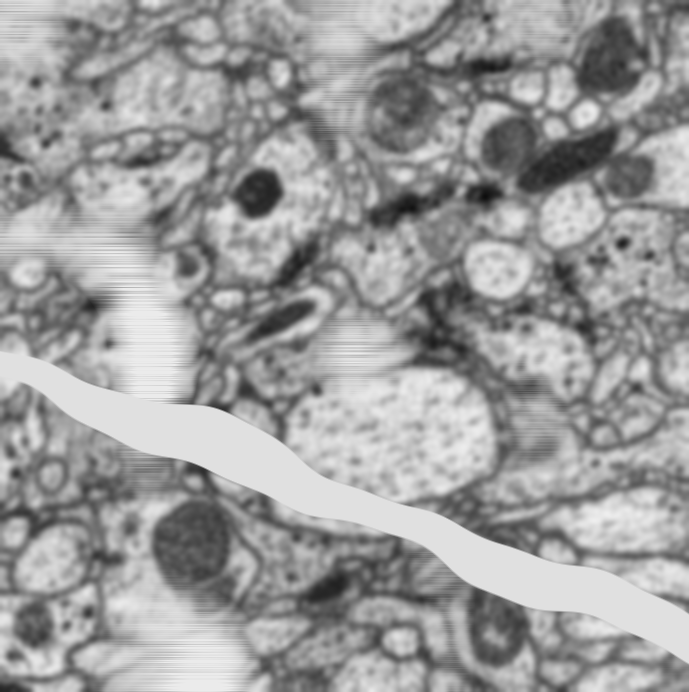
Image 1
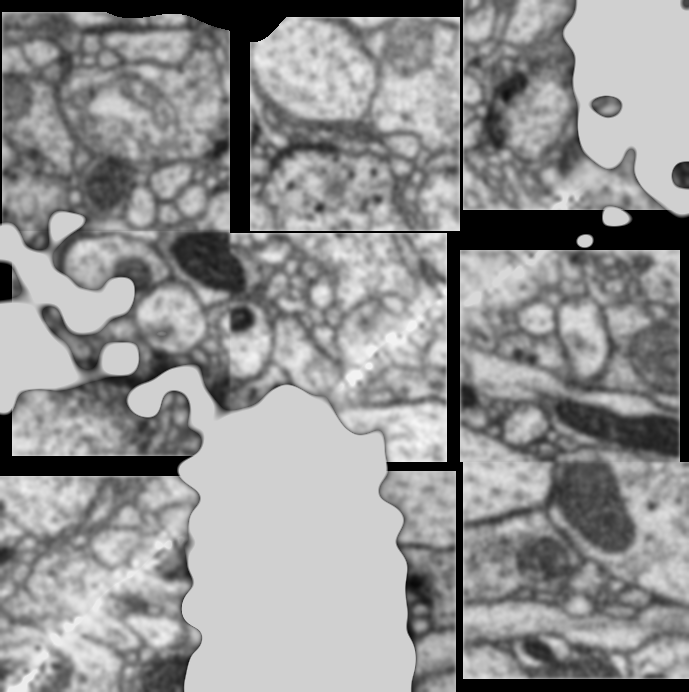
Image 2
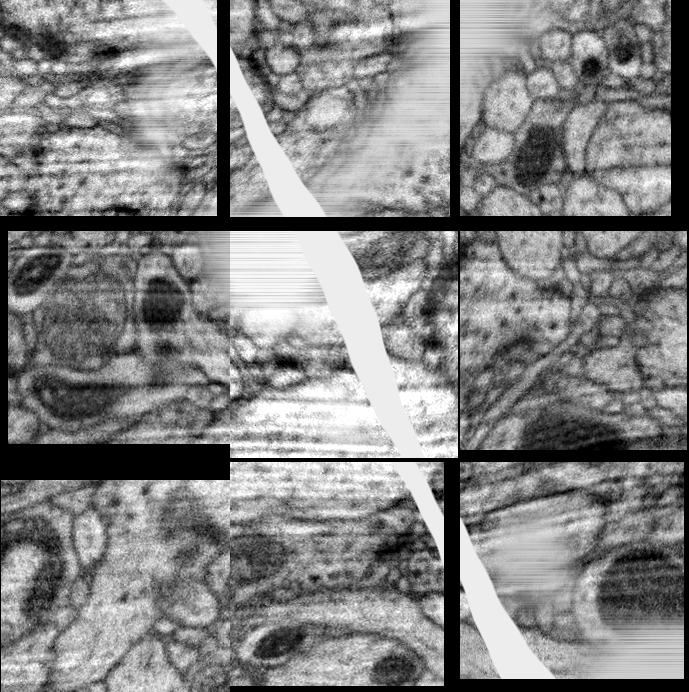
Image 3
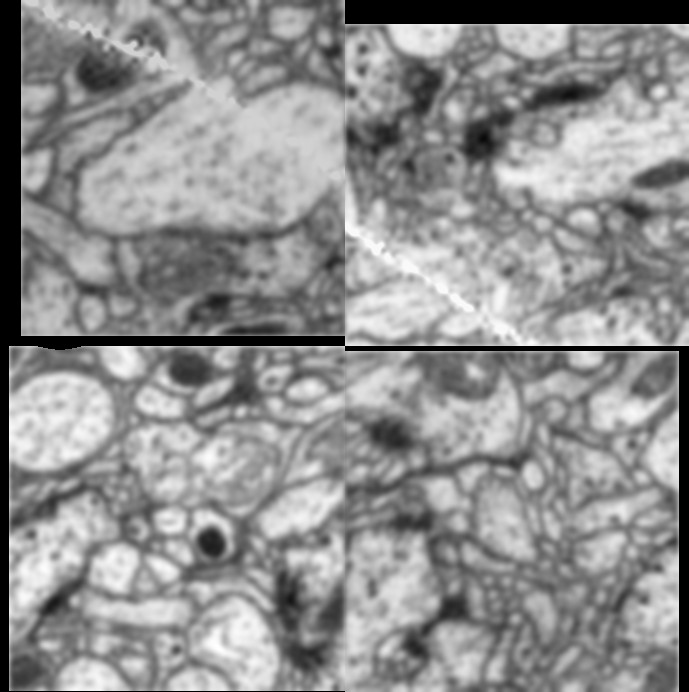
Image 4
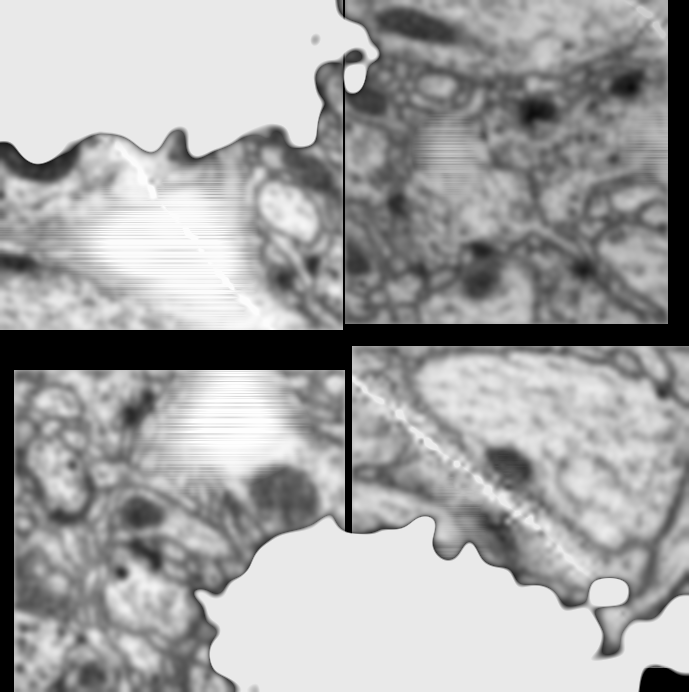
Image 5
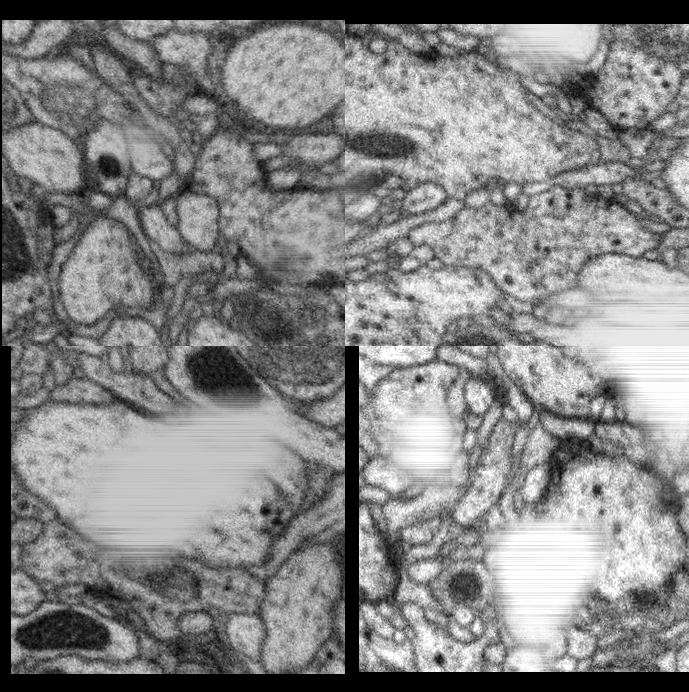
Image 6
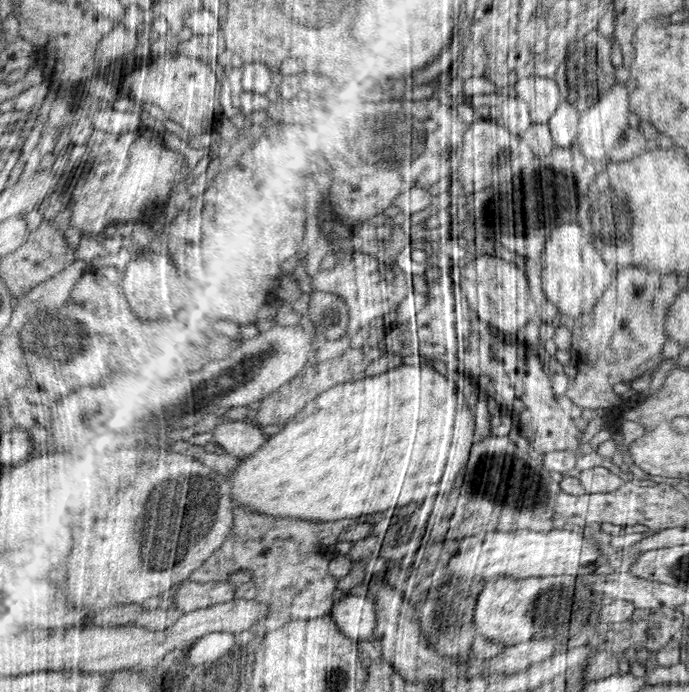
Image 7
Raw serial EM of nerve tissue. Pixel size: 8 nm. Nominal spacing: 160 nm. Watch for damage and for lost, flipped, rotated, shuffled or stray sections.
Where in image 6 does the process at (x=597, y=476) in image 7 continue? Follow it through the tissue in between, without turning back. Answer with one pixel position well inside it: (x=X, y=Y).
(x=423, y=199)

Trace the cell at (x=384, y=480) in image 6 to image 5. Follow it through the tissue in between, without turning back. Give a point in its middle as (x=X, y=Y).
(x=55, y=402)

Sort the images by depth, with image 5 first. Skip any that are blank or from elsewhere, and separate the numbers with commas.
5, 6, 4, 3, 2, 7, 1

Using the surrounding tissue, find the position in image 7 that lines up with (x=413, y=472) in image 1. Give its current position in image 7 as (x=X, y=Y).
(x=407, y=468)

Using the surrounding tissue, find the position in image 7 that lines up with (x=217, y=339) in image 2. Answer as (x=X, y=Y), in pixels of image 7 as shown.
(x=533, y=301)

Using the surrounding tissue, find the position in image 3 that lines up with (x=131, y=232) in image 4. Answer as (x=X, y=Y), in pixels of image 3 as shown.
(x=204, y=566)

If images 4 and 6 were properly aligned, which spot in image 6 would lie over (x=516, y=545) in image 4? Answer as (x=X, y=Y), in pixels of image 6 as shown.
(x=489, y=483)

